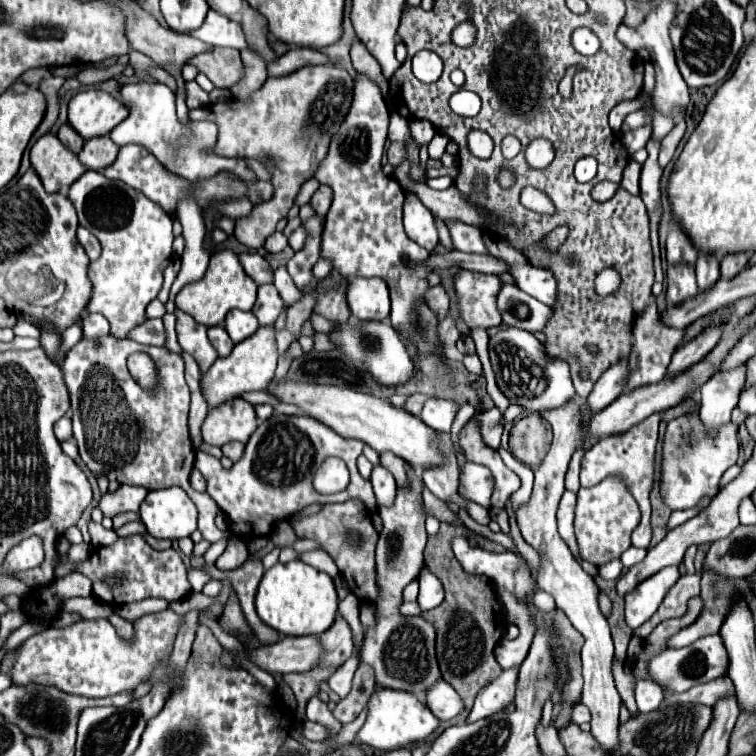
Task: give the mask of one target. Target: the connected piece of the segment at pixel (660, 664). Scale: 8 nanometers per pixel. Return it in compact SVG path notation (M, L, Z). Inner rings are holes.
M719 634L699 638L697 642L693 642L693 646L667 648L665 652L661 652L659 656L655 656L649 662L649 672L651 672L653 682L657 682L661 688L665 688L669 692L685 692L687 688L693 688L697 684L723 676L727 672L727 668L729 668L729 656L727 656L725 644Z

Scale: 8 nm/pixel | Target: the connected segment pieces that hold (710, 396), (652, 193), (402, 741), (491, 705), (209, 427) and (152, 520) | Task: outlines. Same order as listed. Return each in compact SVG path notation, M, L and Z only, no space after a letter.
M745 364L715 374L709 382L701 386L701 420L709 430L731 420L731 410L739 402L741 388L745 386Z
M649 140L647 142L647 160L641 166L641 194L643 194L643 202L647 206L647 214L651 218L651 244L653 244L653 265L655 280L663 282L665 273L662 268L659 238L657 238L657 230L661 222L661 174L663 168L657 162L657 154L659 154L659 142L657 140Z
M375 688L367 704L367 720L363 730L357 734L357 742L369 744L381 752L397 750L397 748L413 748L415 744L427 740L439 726L439 720L433 712L411 692L391 690L391 688Z
M507 668L497 676L491 684L487 684L475 698L475 704L467 716L467 722L475 722L481 718L487 718L495 712L501 712L505 706L513 702L515 696L515 684L517 684L519 668Z
M233 398L217 408L209 408L201 426L201 436L207 444L213 446L223 446L233 440L245 444L255 428L257 416L253 406L241 398Z
M177 486L151 490L141 504L139 518L155 538L179 540L197 530L197 508Z

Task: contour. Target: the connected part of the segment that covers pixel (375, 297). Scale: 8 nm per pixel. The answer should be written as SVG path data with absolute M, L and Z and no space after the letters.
M353 278L345 298L357 320L385 320L389 316L389 288L381 278Z

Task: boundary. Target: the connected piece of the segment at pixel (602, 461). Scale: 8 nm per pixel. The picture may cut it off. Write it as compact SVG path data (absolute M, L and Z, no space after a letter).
M653 414L619 436L607 436L607 450L587 450L583 456L583 464L581 464L581 486L585 486L585 488L599 484L607 476L619 476L626 482L631 496L635 498L635 502L639 504L639 510L641 510L641 524L633 530L633 536L631 536L631 544L635 548L647 548L651 542L649 492L653 486L653 466L655 466L655 446L657 446L659 420L661 420L661 416Z

